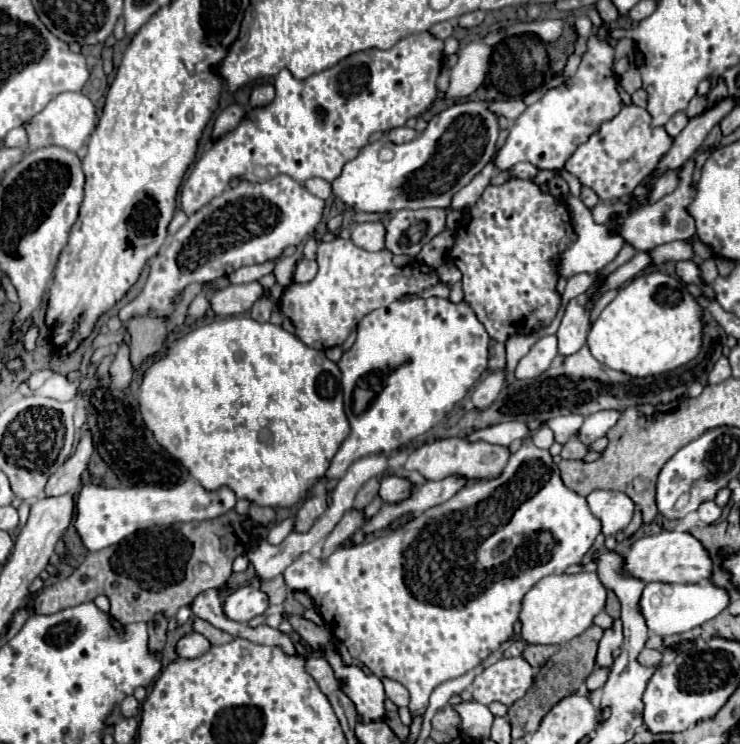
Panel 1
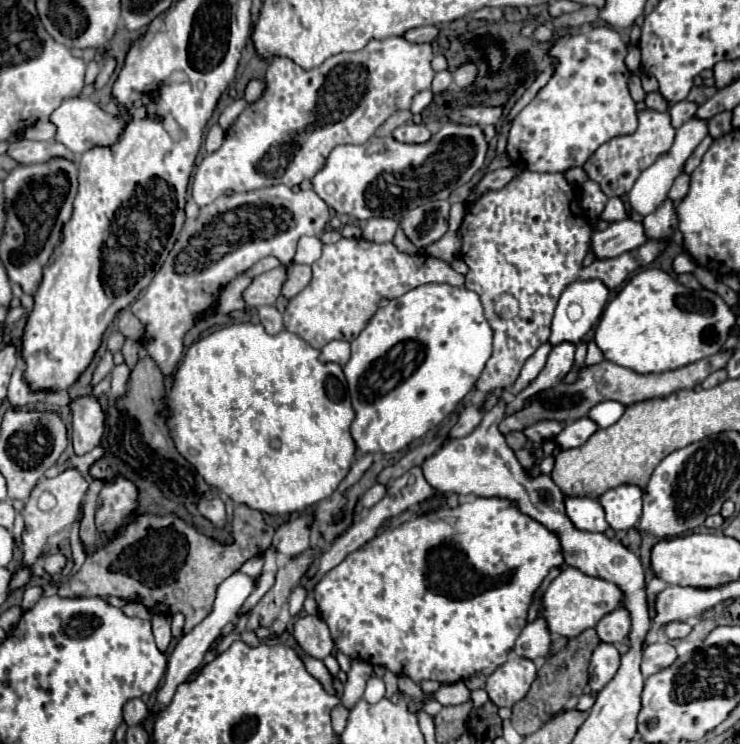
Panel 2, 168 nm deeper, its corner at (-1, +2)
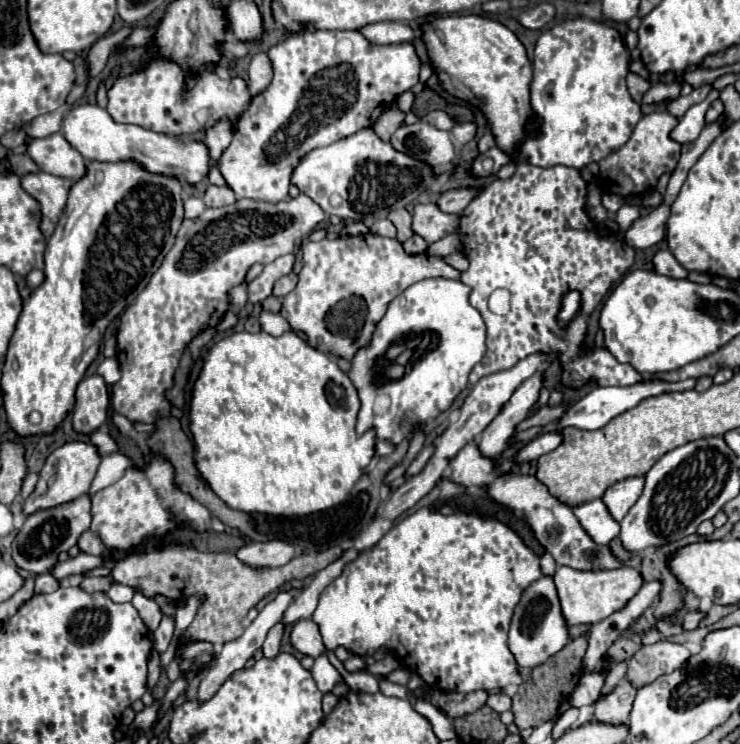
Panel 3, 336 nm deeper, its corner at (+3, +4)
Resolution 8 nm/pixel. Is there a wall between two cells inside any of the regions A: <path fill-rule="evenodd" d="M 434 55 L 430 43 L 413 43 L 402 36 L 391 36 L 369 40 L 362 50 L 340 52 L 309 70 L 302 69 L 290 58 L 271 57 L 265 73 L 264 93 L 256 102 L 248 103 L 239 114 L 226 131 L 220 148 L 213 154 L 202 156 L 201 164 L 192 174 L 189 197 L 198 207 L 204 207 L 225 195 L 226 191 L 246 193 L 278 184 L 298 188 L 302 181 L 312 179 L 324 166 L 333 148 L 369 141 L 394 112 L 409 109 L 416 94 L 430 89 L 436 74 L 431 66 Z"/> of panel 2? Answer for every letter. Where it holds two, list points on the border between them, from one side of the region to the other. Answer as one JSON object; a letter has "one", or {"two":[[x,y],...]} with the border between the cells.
{"A":"one"}

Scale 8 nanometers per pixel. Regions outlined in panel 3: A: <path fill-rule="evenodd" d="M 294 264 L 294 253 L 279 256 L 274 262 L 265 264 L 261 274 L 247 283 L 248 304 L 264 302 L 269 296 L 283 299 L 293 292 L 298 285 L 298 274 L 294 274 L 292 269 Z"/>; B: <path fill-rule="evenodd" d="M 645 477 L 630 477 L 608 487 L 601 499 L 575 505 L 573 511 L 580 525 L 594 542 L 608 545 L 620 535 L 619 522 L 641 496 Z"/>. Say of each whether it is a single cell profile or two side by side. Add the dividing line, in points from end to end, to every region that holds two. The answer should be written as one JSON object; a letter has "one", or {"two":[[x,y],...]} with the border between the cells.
{"A":{"two":[[292,272],[285,273],[275,283],[272,288],[273,295]]},"B":{"two":[[601,499],[609,514],[618,522]]}}

